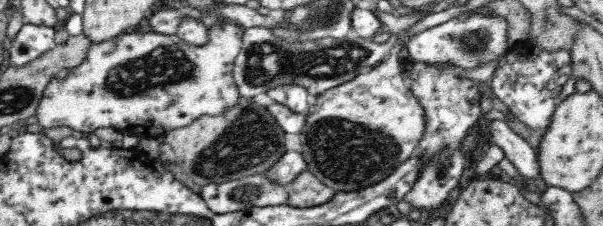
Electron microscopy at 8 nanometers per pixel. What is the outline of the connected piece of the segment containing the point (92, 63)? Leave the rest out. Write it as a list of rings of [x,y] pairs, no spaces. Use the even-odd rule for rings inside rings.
[[[220,20],[208,28],[209,41],[202,46],[189,44],[177,34],[155,32],[125,32],[103,43],[91,42],[81,65],[72,68],[66,77],[59,79],[55,75],[46,83],[34,116],[45,128],[67,126],[84,135],[111,126],[124,134],[165,138],[172,129],[189,125],[204,115],[219,115],[238,102],[241,95],[233,79],[233,68],[242,48],[243,34],[243,26]]]

